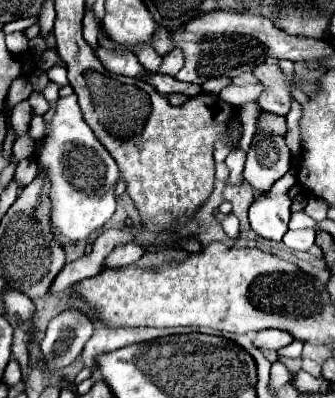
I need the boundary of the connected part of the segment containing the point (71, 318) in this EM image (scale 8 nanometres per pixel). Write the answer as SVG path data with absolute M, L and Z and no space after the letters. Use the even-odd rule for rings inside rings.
M70 307L58 313L46 329L46 337L40 343L46 367L44 371L58 371L70 365L78 353L82 351L84 343L92 337L94 325L84 311Z

